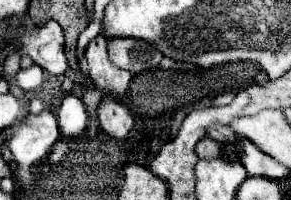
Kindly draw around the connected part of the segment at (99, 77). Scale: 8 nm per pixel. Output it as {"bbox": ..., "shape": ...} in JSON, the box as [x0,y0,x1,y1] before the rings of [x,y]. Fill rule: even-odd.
{"bbox":[86,36,132,100],"shape":[[[96,36],[88,44],[86,60],[88,60],[88,76],[92,78],[96,88],[106,92],[110,98],[122,100],[132,74],[112,66],[112,62],[108,60],[108,54],[106,54],[106,40],[102,36]]]}

